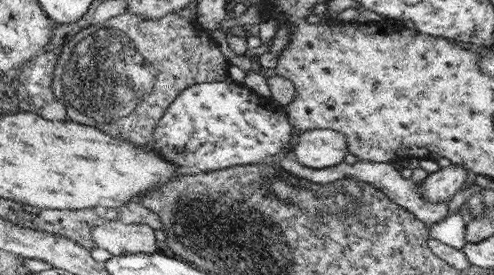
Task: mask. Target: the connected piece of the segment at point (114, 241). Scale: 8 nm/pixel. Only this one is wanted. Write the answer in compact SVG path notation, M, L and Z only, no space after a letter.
M102 221L92 227L92 243L106 249L112 257L124 253L156 253L154 229L150 225L124 225L120 221Z

